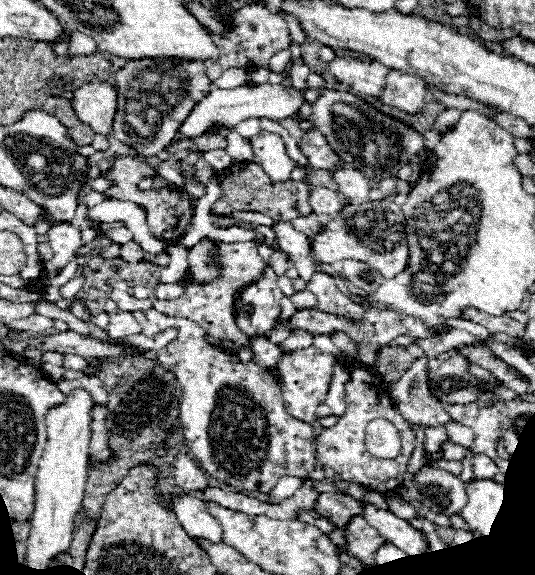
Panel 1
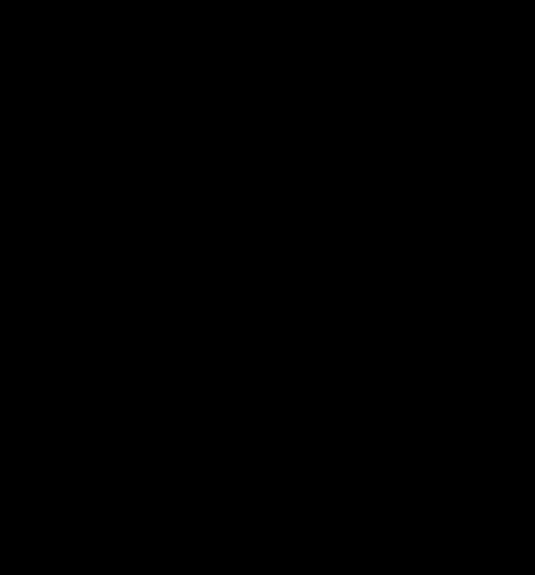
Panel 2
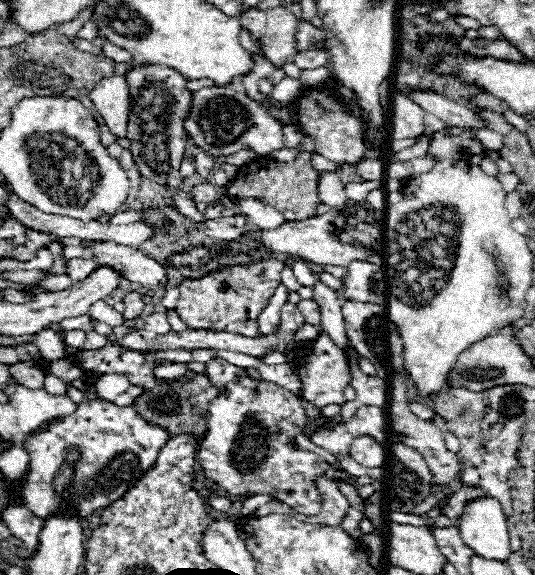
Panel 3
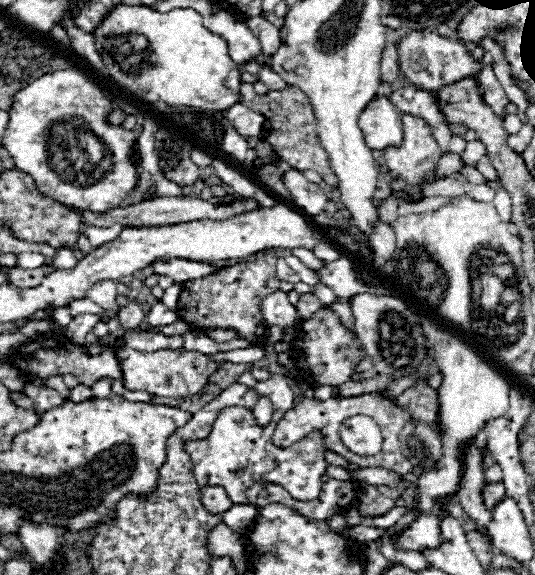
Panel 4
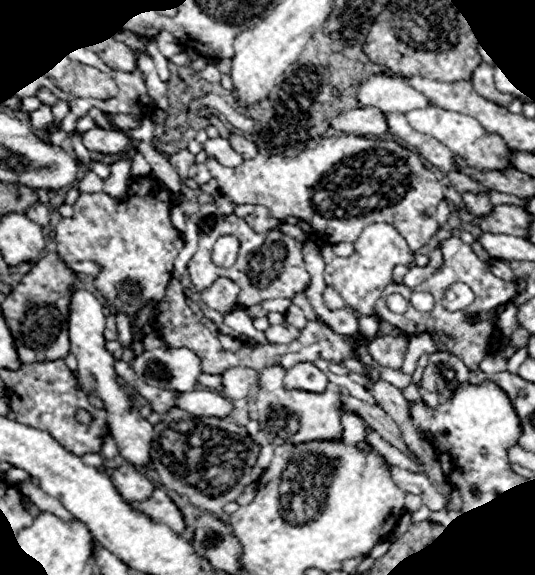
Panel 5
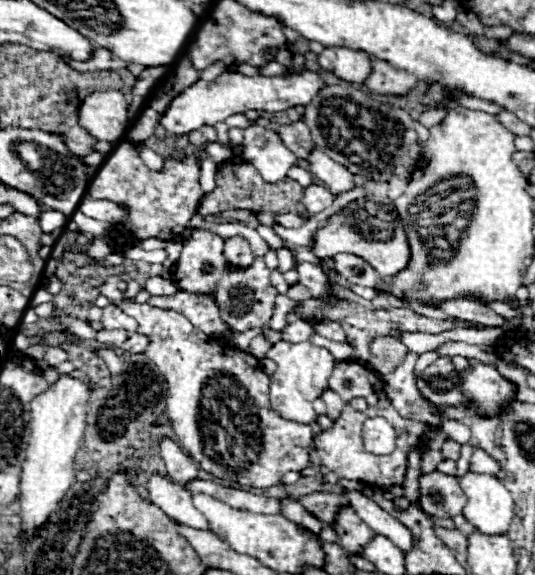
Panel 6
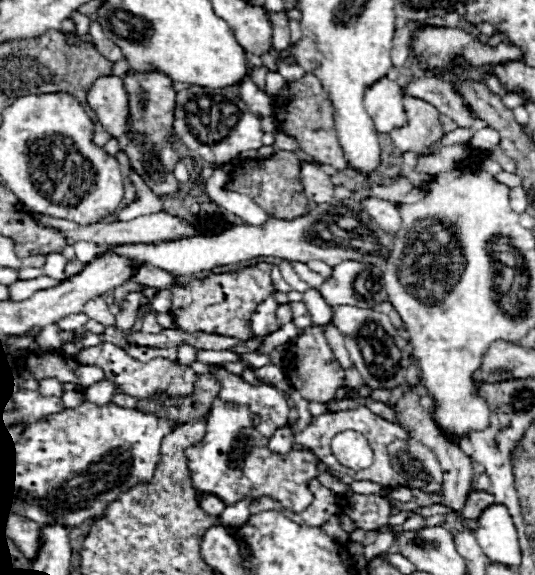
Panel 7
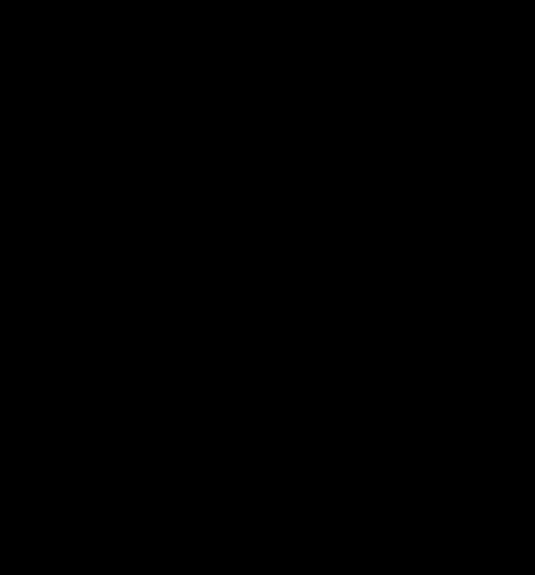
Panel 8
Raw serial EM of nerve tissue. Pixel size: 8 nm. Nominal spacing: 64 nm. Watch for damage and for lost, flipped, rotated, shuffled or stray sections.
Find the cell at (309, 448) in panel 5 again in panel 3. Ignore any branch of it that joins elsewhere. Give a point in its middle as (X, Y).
(452, 271)

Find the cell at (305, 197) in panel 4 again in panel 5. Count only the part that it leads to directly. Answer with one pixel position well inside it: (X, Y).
(237, 382)

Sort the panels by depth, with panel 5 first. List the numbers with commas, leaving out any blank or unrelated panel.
5, 6, 1, 3, 7, 4

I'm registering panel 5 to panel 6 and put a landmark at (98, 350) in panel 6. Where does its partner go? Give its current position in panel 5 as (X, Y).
(234, 117)

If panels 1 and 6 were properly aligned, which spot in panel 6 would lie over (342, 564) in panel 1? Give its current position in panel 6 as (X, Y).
(338, 562)

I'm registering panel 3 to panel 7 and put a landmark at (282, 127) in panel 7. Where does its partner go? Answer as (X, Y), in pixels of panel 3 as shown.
(296, 127)

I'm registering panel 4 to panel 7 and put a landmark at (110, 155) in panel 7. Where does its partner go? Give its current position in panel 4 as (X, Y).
(124, 135)

